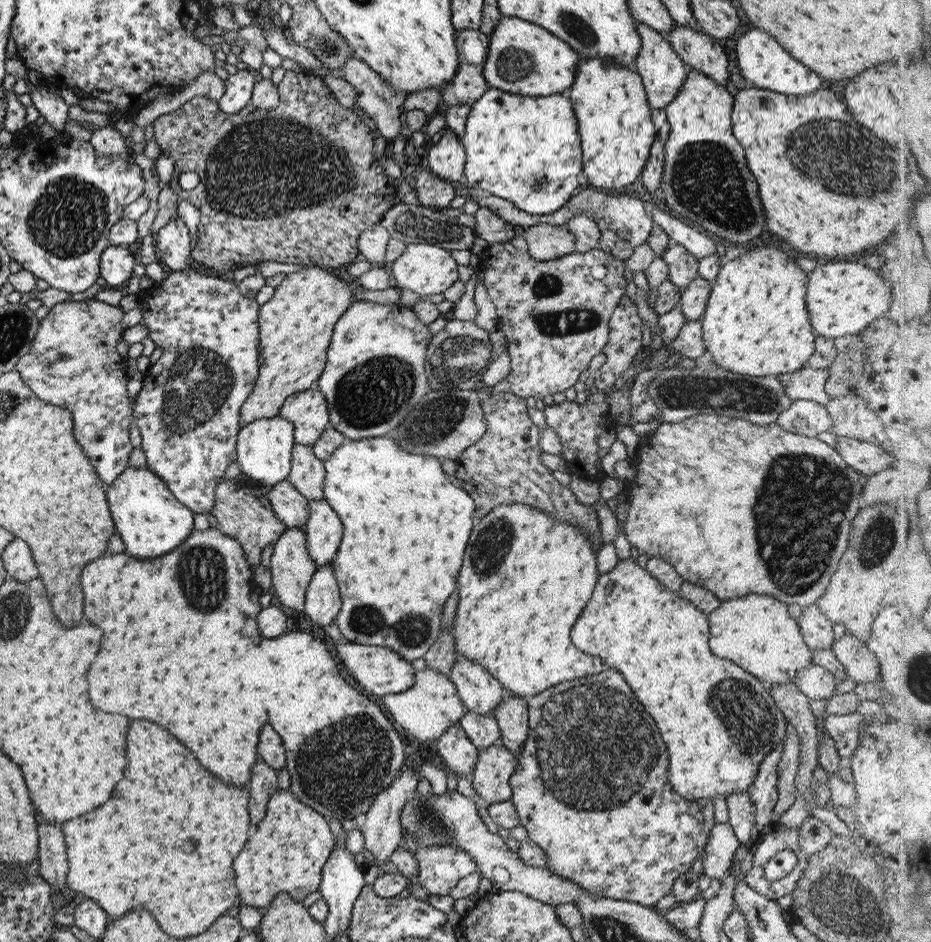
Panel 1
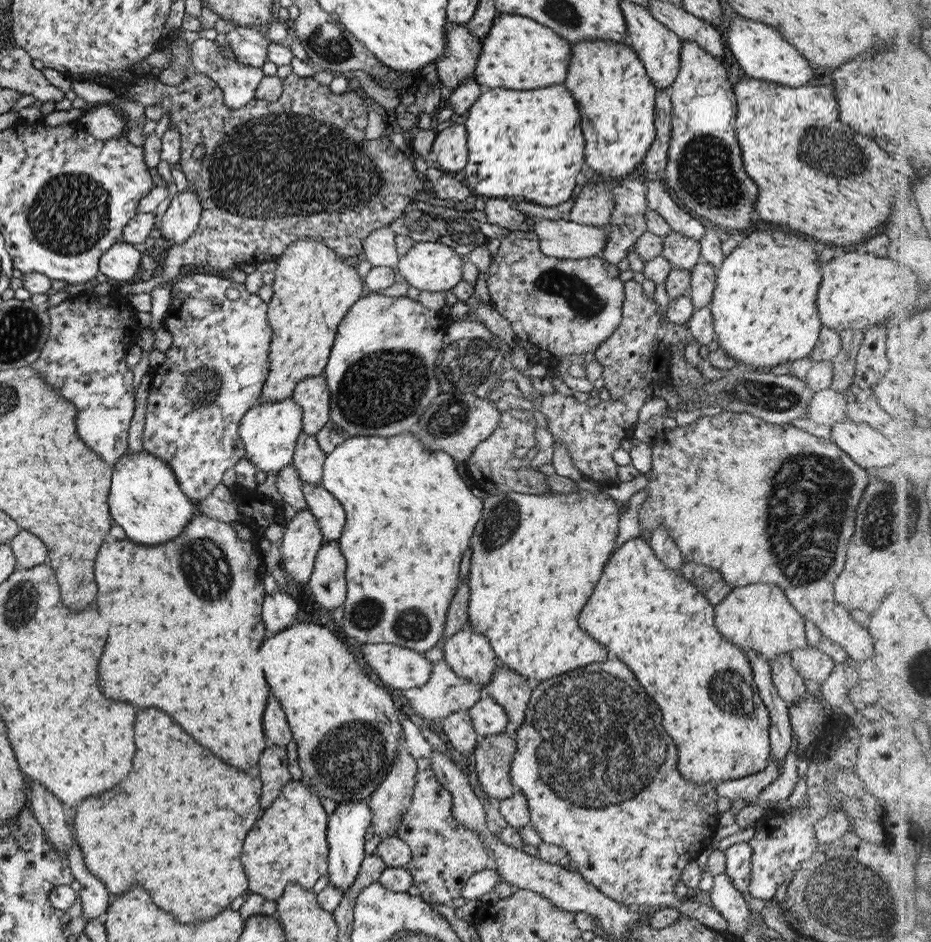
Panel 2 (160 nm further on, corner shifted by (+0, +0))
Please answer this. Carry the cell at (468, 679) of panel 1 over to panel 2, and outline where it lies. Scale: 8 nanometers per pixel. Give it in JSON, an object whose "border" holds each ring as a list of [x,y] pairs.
{"border":[[[466,621],[464,627],[457,629],[457,632],[444,640],[442,652],[443,660],[453,669],[455,676],[477,684],[485,692],[497,660],[483,633],[476,631]]]}

